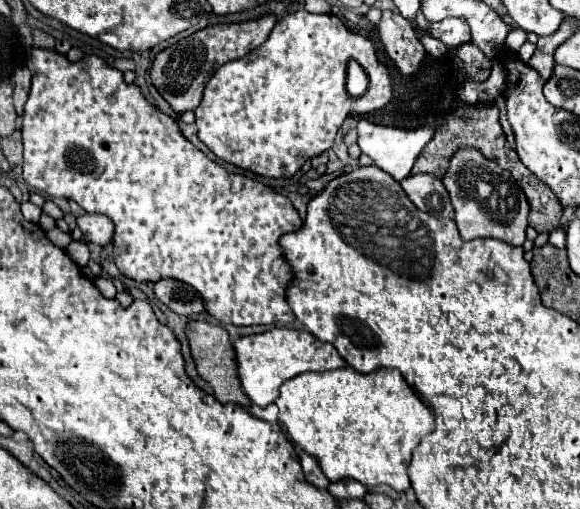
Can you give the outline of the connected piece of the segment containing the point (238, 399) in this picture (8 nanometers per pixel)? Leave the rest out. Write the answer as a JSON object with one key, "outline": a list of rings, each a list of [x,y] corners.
{"outline":[[[191,321],[185,327],[185,333],[187,333],[187,339],[189,339],[189,349],[191,349],[191,357],[195,361],[197,373],[199,373],[199,377],[203,377],[211,385],[213,395],[221,403],[231,403],[233,401],[233,403],[249,409],[249,399],[247,399],[247,395],[243,393],[243,389],[239,385],[237,365],[235,365],[235,351],[233,351],[233,343],[231,343],[229,333],[223,327],[211,325],[211,323],[205,323],[205,321]]]}

